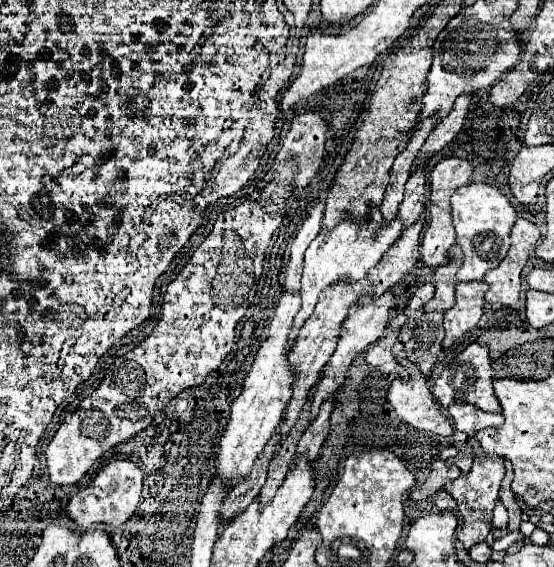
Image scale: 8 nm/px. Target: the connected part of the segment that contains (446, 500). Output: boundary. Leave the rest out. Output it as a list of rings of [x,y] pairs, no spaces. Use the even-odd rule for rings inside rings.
[[[441,491],[435,499],[435,505],[441,509],[441,511],[455,511],[457,503],[453,501],[453,497],[447,493],[447,491]]]

